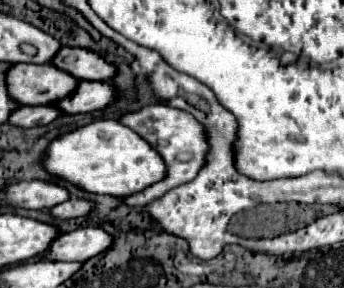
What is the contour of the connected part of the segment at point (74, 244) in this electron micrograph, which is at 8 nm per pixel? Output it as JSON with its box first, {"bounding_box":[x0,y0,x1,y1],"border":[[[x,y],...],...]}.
{"bounding_box":[42,226,112,262],"border":[[[86,226],[60,234],[54,242],[50,242],[50,248],[46,250],[46,254],[42,254],[42,258],[56,262],[86,262],[104,252],[110,244],[112,236],[106,234],[102,228]]]}

